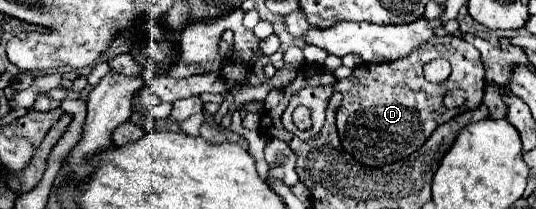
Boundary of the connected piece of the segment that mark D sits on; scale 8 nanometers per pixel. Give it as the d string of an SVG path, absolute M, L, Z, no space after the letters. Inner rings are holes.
M446 34L430 38L430 42L402 60L358 66L352 76L336 82L336 90L342 94L336 124L344 150L358 162L378 168L410 156L440 124L466 110L478 108L484 98L484 66L474 46L458 36ZM436 58L448 60L452 66L452 74L444 84L430 84L424 78L424 64ZM454 88L466 90L466 102L460 108L448 110L442 100L444 94Z

